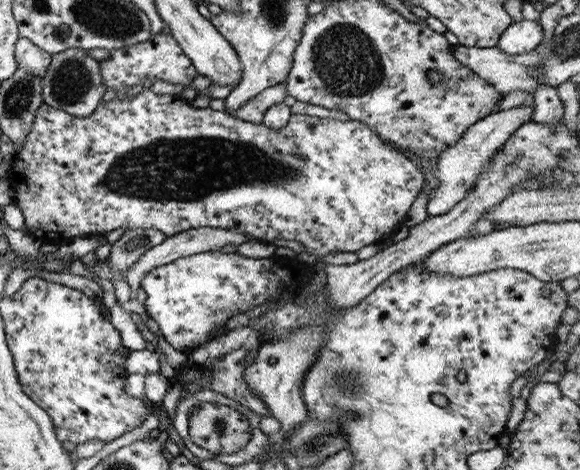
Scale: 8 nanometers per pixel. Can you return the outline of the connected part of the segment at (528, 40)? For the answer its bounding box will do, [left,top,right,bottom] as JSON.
[496,19,542,54]

